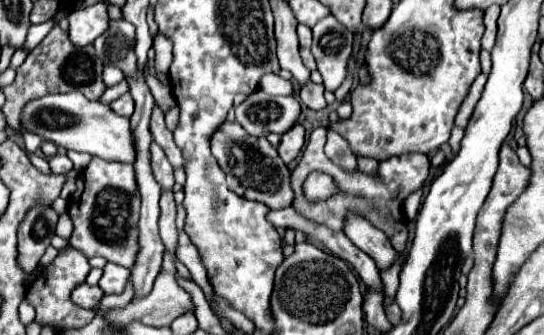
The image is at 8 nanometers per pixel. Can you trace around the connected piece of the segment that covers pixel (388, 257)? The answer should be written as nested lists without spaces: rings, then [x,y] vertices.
[[[349,214],[343,232],[359,250],[363,250],[367,256],[375,260],[381,272],[383,268],[391,268],[391,264],[399,260],[399,252],[391,246],[387,236],[383,236],[383,232],[375,228],[371,222],[367,222],[365,218]]]

